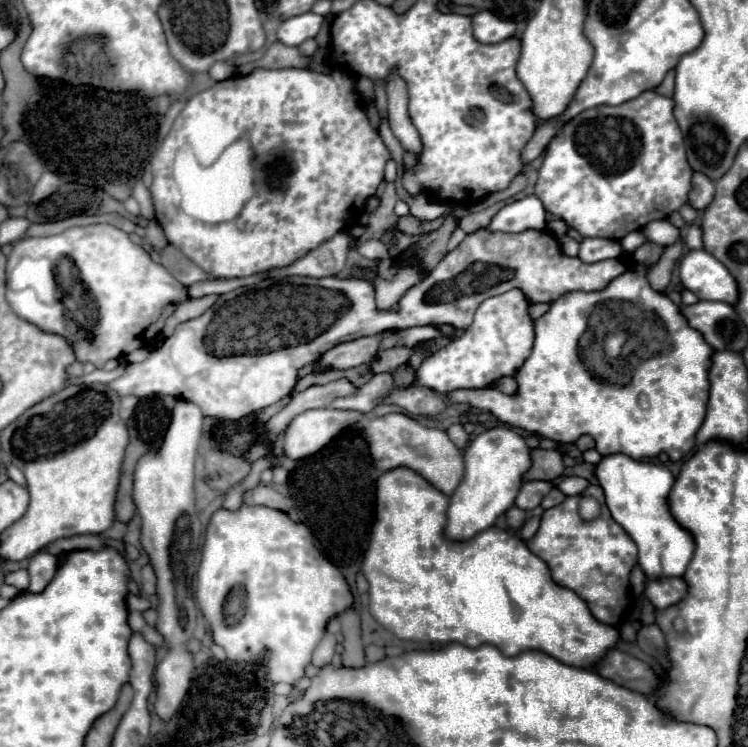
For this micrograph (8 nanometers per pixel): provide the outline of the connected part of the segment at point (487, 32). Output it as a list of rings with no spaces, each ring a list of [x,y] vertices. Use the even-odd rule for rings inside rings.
[[[481,11],[473,17],[473,33],[481,43],[501,43],[515,33],[513,21],[503,21],[491,11]]]

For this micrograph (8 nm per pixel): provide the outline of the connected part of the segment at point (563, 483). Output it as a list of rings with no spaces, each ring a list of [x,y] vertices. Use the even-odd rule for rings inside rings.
[[[563,477],[557,487],[559,487],[565,495],[581,495],[587,485],[589,485],[589,481],[583,479],[583,477]]]

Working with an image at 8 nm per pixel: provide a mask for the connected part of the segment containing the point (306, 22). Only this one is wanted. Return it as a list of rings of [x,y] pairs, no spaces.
[[[303,13],[297,17],[289,17],[285,19],[279,27],[277,27],[277,39],[285,45],[301,45],[303,41],[315,37],[323,25],[325,17],[317,15],[317,13]]]

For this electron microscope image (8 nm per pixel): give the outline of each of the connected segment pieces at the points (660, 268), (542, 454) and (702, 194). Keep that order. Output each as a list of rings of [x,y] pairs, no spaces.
[[[677,241],[663,251],[661,259],[651,269],[647,269],[647,281],[655,291],[665,291],[665,287],[669,285],[669,279],[671,279],[671,271],[675,267],[677,259],[681,257],[681,253],[683,253],[683,243]]]
[[[531,449],[531,469],[525,473],[525,481],[555,481],[563,475],[561,453],[555,449]]]
[[[695,173],[693,175],[693,189],[691,189],[691,195],[689,195],[689,203],[695,209],[701,211],[713,201],[713,193],[715,193],[713,181],[709,181],[709,177],[705,177],[703,173]]]

